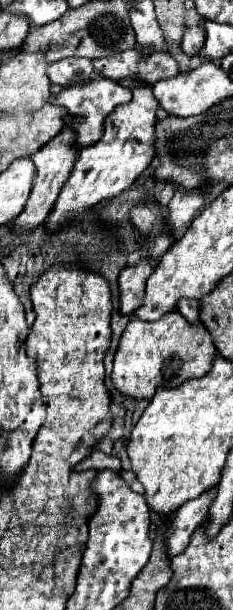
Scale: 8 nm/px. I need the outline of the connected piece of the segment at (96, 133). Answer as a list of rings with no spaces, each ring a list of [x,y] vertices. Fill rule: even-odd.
[[[92,79],[92,81],[84,81],[84,83],[78,83],[78,85],[72,85],[64,91],[60,91],[58,95],[54,95],[50,101],[54,101],[56,105],[64,107],[68,111],[68,117],[66,117],[66,125],[72,125],[78,133],[78,145],[80,147],[86,147],[86,145],[92,145],[92,141],[98,141],[98,137],[102,137],[102,125],[104,125],[104,119],[106,115],[116,107],[116,105],[124,105],[128,103],[132,97],[130,89],[126,87],[120,87],[116,81],[110,81],[110,79]]]

